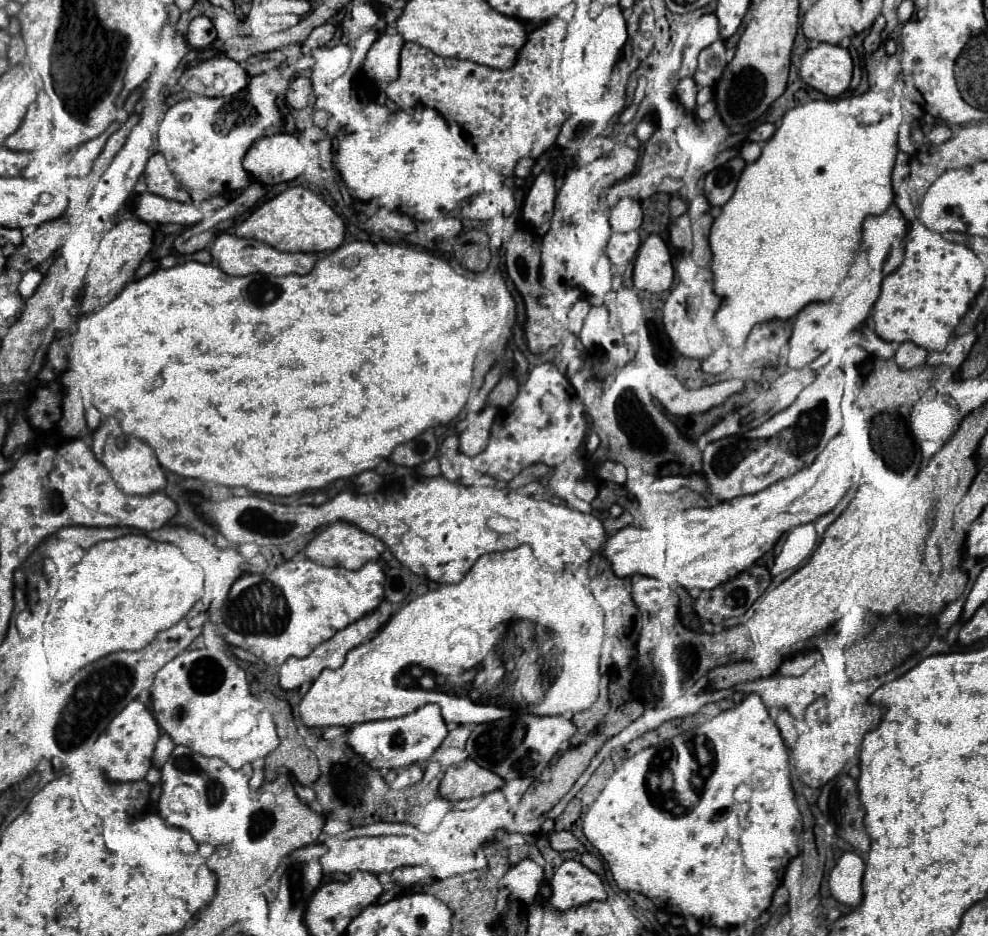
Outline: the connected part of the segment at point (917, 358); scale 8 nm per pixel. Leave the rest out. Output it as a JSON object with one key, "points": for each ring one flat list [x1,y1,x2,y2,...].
{"points":[[905,341,901,343,901,347,895,351,895,363,901,367,901,369,913,369,913,367,919,367,925,363,927,359,927,351,911,341]]}

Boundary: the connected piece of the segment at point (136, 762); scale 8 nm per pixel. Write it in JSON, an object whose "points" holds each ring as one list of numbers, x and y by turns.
{"points":[[135,699,119,715,115,715,115,719,109,723,109,727,101,733,99,741,95,743,97,765,105,771,109,781,145,779,147,771,151,769,151,757,153,757,159,735,161,733,159,733,157,721,147,711,147,707,139,699]]}

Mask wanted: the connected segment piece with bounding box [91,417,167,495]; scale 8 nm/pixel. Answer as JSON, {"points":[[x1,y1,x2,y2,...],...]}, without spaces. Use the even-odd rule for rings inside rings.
{"points":[[105,417,99,425,99,429,93,431,93,453,95,457,109,469,115,483,131,495,147,495,153,491,161,491,167,483,165,471,159,465,159,459,155,457,155,451,141,439,129,437,121,431,121,425,117,417]]}

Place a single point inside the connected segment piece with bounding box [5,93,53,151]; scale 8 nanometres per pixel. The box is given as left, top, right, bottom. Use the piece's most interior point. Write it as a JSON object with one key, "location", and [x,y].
{"location":[35,130]}

